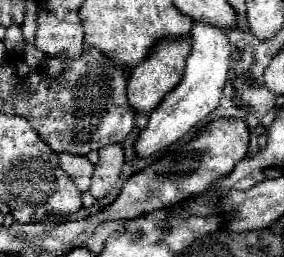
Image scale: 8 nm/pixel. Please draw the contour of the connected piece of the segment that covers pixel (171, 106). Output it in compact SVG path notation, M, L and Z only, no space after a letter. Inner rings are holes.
M194 24L190 36L192 36L192 50L186 58L186 70L180 84L170 94L166 94L160 106L150 114L148 126L140 132L140 138L136 142L136 152L142 158L152 156L154 152L178 142L202 118L212 114L222 98L222 88L226 84L230 66L230 42L226 32L208 24Z

